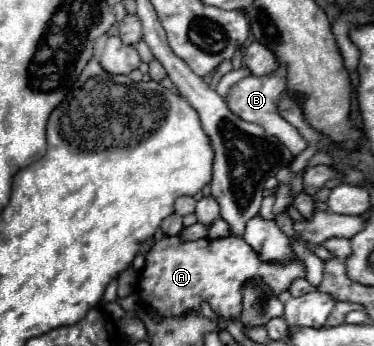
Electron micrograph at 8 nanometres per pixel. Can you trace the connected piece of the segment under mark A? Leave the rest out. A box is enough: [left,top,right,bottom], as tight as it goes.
[138,234,306,320]

